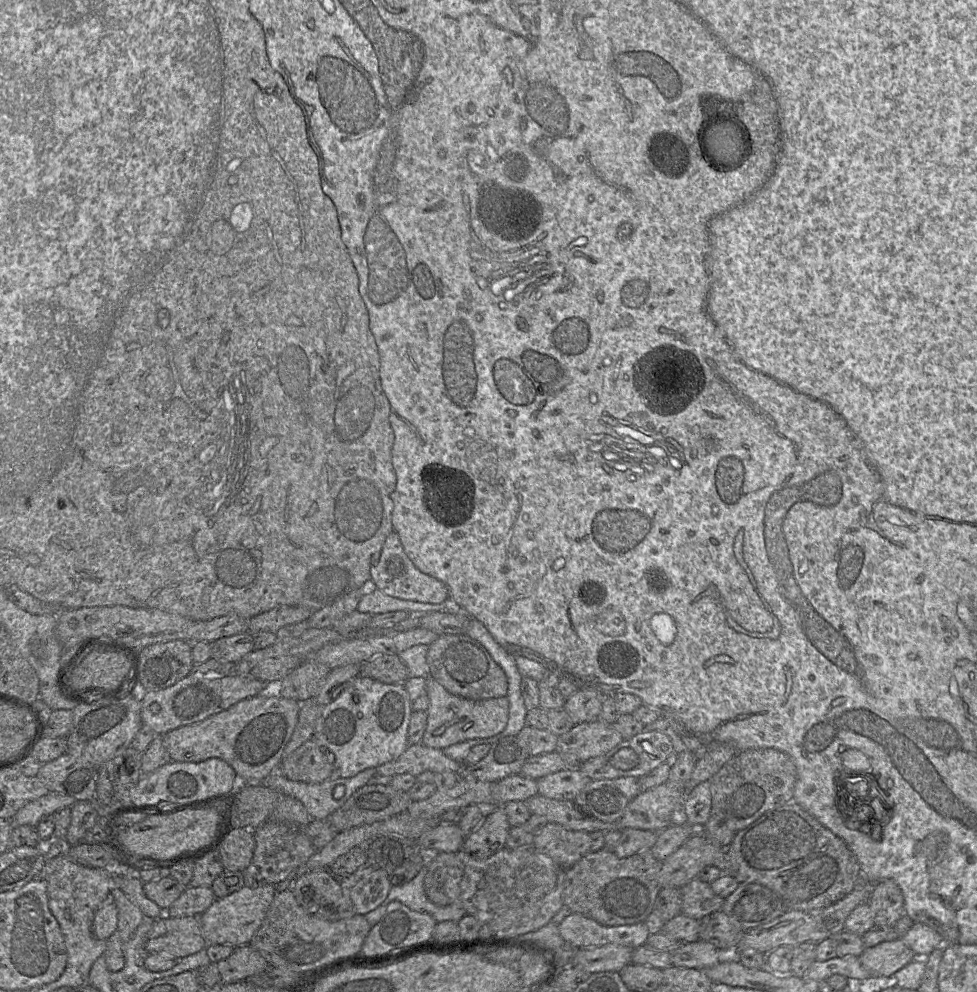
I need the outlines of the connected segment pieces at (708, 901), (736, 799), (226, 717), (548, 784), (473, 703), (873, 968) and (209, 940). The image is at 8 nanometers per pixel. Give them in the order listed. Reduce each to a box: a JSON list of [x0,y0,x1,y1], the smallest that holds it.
[[680,878,725,921],[709,748,797,833],[162,696,301,785],[537,768,592,801],[421,677,509,750],[859,939,914,976],[199,884,276,948]]

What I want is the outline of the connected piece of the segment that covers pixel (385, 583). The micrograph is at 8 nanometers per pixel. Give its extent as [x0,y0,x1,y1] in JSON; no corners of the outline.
[370,531,450,604]

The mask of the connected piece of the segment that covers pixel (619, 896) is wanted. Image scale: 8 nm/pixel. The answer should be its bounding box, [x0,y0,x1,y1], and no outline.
[563,849,662,926]

